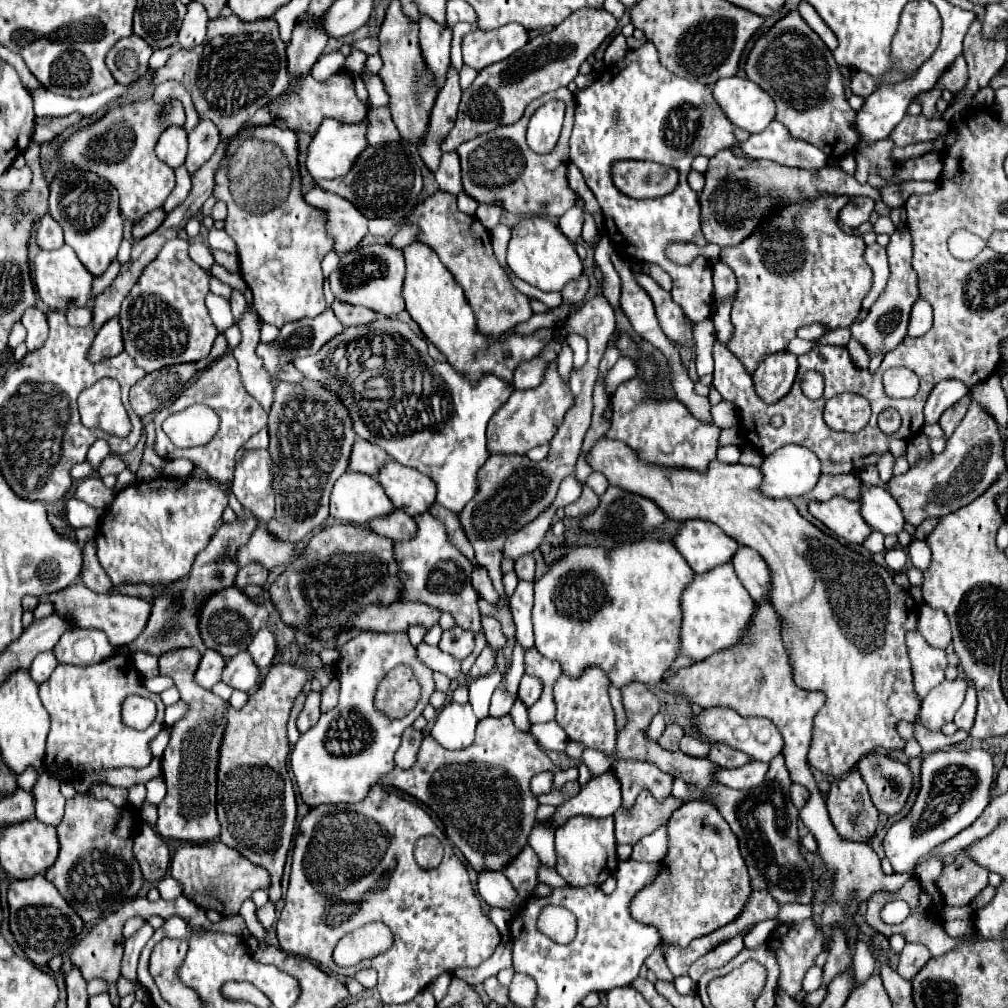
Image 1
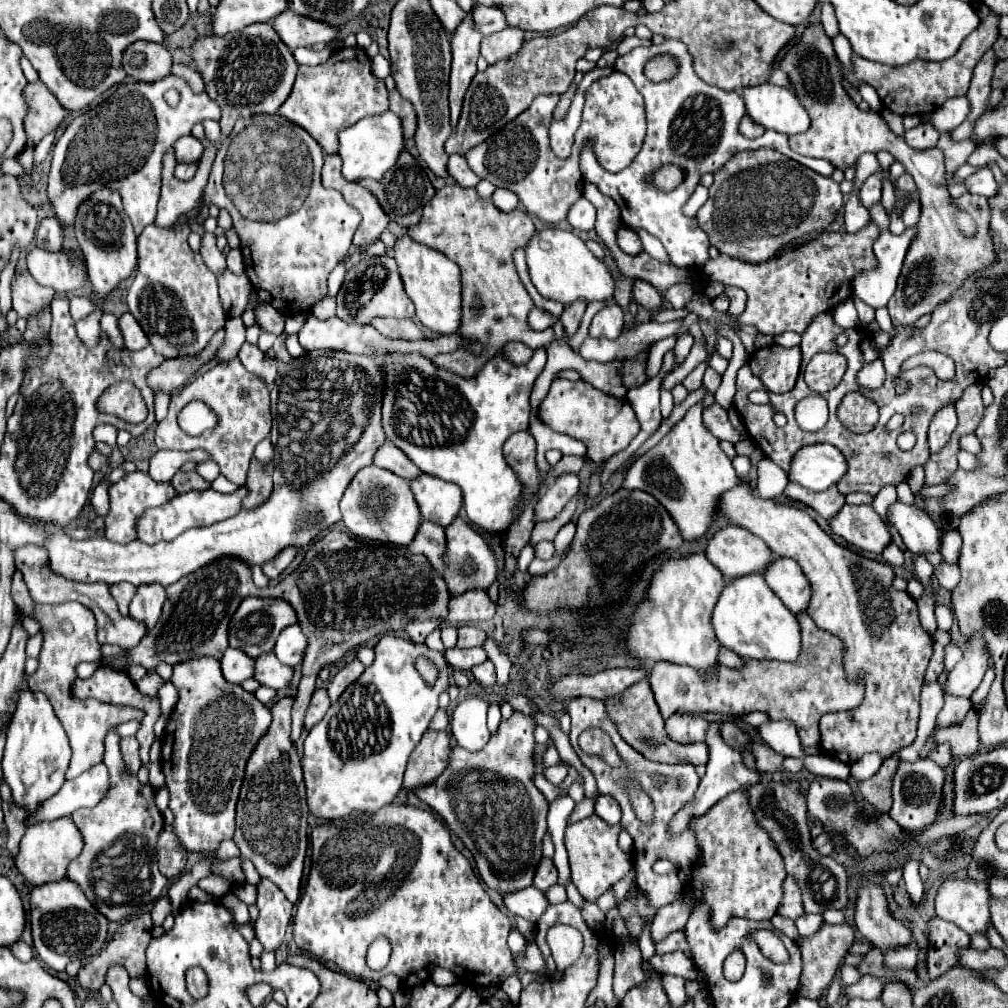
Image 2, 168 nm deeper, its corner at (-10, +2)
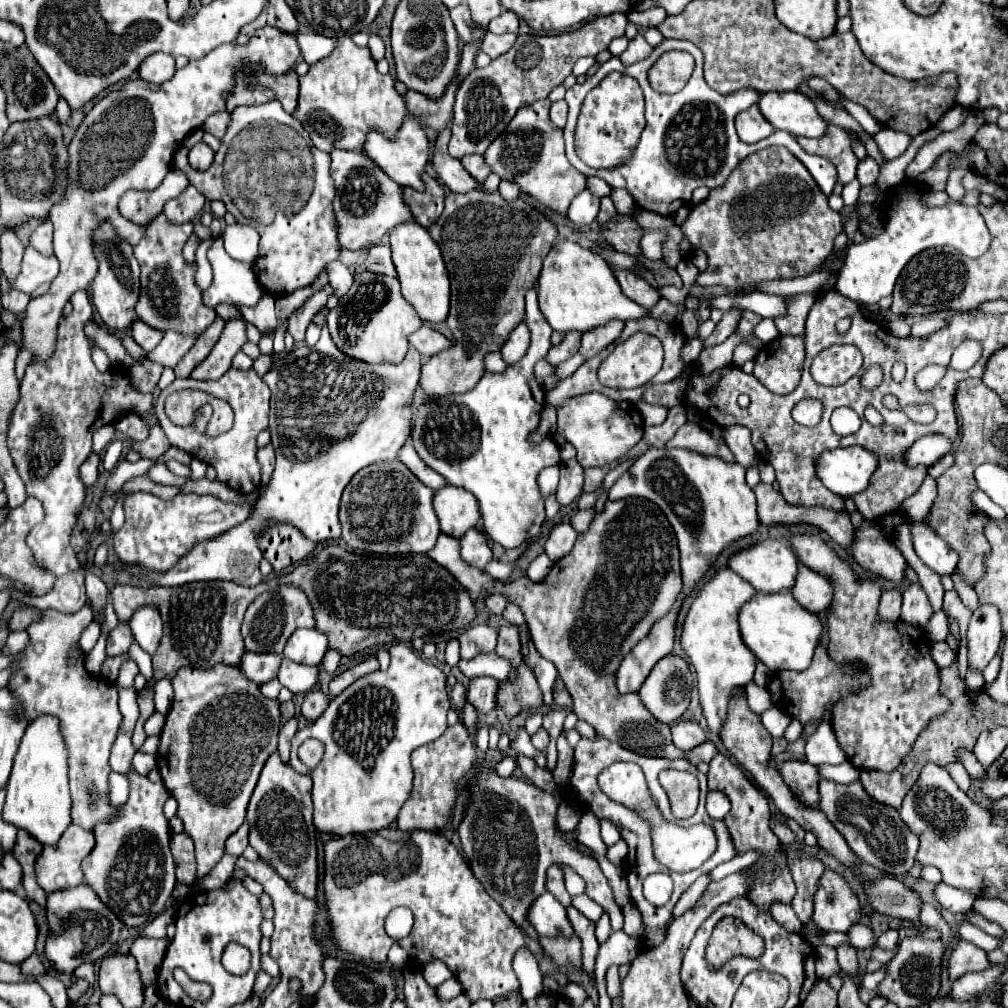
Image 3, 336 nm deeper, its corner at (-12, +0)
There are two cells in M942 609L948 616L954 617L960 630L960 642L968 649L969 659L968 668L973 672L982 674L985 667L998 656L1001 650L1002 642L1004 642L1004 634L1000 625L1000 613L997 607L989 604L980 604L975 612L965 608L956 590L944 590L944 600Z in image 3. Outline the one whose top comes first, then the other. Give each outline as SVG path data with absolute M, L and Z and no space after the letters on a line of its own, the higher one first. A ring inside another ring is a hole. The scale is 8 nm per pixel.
M944 590L942 609L948 616L954 617L960 630L960 642L966 646L966 631L972 612L965 608L956 590Z
M980 604L980 607L972 612L966 631L968 668L982 674L993 657L999 655L1002 642L1004 634L997 607Z

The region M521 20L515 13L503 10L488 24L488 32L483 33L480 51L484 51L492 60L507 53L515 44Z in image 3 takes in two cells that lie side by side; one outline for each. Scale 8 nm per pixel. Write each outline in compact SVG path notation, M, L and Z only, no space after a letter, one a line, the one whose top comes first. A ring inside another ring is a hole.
M503 10L488 24L488 32L493 34L519 33L521 20L515 13Z
M490 32L483 33L481 40L482 46L480 51L484 51L492 60L507 53L515 44L519 33L493 34Z

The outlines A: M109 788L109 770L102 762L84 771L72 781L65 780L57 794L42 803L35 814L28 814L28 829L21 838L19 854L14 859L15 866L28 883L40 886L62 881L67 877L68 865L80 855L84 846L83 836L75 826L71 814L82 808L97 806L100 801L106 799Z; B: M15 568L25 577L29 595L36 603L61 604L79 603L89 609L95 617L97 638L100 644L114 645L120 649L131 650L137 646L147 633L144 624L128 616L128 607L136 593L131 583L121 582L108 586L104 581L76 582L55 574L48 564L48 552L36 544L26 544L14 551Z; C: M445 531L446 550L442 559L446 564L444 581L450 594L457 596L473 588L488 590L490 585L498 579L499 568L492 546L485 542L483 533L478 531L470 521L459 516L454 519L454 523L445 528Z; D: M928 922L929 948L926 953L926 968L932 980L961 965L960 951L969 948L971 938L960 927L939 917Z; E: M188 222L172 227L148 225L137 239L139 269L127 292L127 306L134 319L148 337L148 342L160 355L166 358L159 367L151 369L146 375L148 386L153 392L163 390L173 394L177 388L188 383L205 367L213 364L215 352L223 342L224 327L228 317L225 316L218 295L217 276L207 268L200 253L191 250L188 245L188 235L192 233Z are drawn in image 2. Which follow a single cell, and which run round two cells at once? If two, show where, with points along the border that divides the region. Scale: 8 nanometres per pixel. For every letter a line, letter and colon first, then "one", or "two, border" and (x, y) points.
A: two, border (70, 816), (65, 815), (50, 820), (37, 821), (28, 826)
B: two, border (110, 586), (110, 595), (118, 609), (126, 615)
C: one
D: one
E: two, border (223, 330), (219, 329), (196, 354), (178, 355), (166, 359)

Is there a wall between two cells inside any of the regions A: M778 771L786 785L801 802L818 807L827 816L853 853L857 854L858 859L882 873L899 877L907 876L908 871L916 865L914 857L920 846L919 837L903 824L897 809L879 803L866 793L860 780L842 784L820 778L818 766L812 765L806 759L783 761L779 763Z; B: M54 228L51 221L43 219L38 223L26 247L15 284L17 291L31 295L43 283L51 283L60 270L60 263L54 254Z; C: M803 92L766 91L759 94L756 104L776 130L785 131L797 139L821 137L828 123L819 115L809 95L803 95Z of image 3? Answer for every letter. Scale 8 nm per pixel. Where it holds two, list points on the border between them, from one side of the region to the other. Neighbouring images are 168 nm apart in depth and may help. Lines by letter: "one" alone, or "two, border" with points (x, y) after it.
A: two, border (820, 778), (817, 785), (818, 806)
B: two, border (29, 246), (32, 246), (43, 255), (53, 254)
C: one

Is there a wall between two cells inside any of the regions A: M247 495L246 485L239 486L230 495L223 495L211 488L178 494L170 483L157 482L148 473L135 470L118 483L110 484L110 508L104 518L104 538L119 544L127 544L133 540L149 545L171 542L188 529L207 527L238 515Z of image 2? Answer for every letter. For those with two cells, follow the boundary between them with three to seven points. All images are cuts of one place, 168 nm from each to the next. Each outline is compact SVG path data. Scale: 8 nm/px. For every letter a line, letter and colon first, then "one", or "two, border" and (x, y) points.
A: two, border (178, 494), (160, 505), (148, 507), (138, 517), (134, 526), (136, 539)

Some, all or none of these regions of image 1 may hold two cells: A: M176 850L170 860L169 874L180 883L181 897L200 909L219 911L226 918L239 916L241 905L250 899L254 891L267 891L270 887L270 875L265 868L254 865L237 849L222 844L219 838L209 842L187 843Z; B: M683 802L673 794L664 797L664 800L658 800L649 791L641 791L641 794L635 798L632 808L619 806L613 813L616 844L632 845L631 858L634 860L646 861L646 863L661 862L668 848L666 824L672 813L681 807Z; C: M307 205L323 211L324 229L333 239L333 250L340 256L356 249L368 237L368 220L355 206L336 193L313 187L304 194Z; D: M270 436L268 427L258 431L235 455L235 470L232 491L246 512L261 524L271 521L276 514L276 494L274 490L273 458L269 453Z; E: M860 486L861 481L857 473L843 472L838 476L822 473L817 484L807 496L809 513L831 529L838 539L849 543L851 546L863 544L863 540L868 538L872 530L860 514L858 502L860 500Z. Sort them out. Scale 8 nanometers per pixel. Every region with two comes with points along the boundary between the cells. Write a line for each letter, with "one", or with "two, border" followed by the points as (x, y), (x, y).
A: one
B: two, border (665, 825), (662, 824), (648, 832), (632, 846)
C: one
D: two, border (267, 449), (251, 448), (240, 457), (238, 463)
E: two, border (808, 500), (826, 500), (833, 495), (842, 495), (847, 499), (857, 501)

